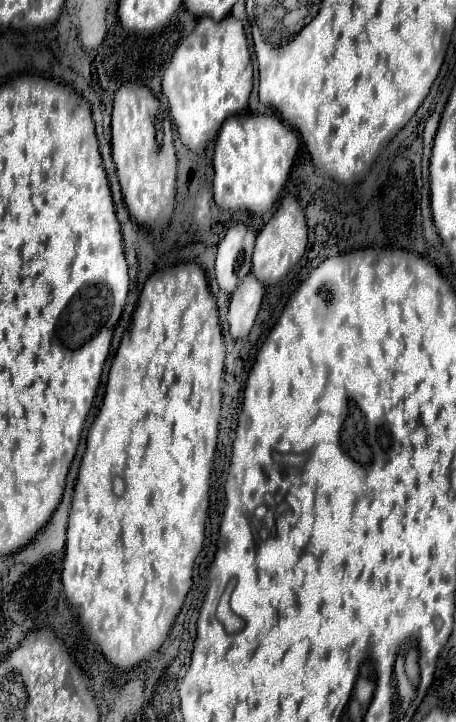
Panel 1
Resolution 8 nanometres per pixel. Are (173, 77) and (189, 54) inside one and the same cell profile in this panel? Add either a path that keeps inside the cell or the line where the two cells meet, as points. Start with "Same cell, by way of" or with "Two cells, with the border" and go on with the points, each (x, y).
Same cell, by way of (183, 66)

